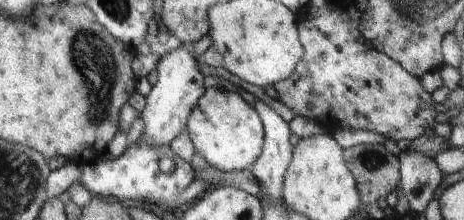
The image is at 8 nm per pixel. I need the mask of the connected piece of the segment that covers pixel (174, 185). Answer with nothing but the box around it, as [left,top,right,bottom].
[77,142,194,204]

